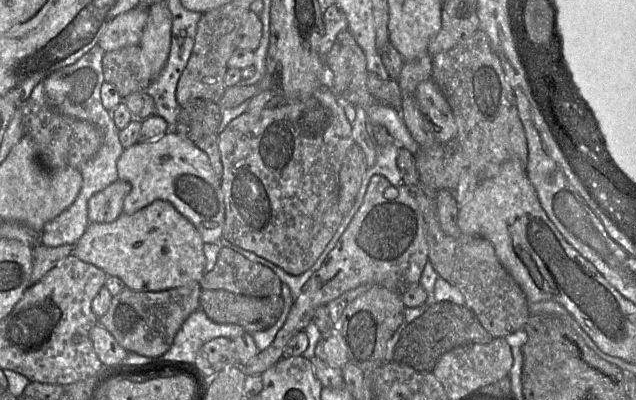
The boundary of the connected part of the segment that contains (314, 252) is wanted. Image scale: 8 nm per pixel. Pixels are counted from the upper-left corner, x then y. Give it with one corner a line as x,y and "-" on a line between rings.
329,87
317,89
303,101
285,102
260,111
247,110
234,118
218,136
225,199
222,237
291,275
305,272
317,261
344,219
338,207
339,172
354,143
343,102

